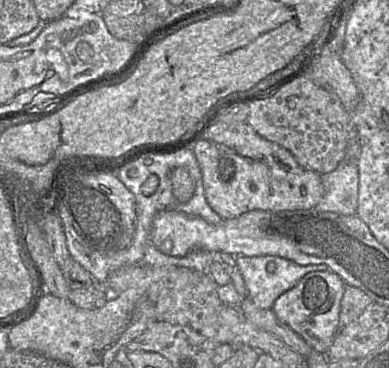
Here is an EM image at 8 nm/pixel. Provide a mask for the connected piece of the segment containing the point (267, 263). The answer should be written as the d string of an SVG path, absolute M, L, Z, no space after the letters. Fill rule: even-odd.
M274 255L236 256L235 260L247 289L247 297L259 308L267 310L272 310L274 301L293 288L306 274L314 271L331 271L325 264L298 265L291 260Z

